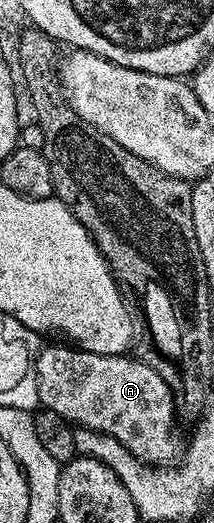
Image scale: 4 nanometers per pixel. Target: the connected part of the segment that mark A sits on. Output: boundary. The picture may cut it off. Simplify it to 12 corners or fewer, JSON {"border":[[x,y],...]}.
{"border":[[143,359],[33,360],[37,402],[152,467],[183,458],[176,395]]}

